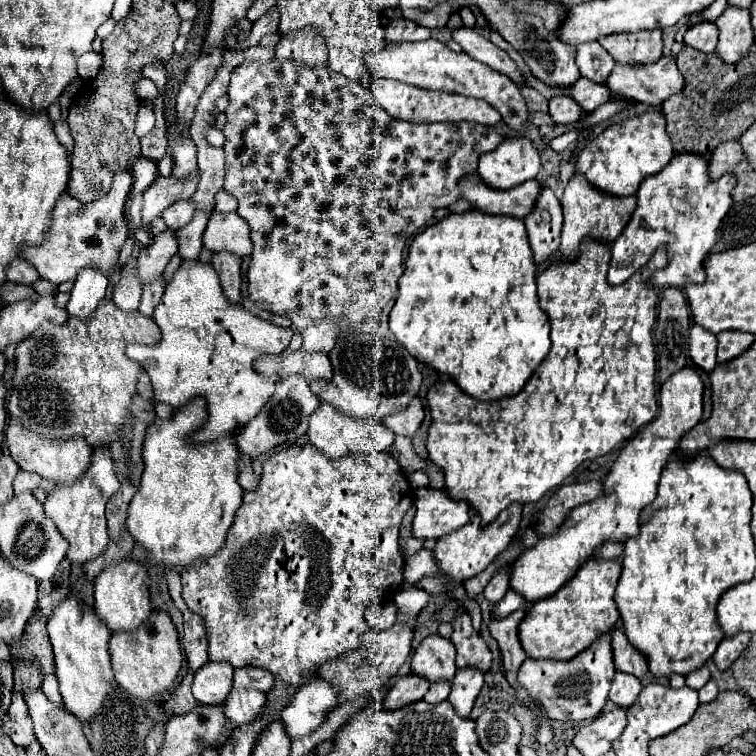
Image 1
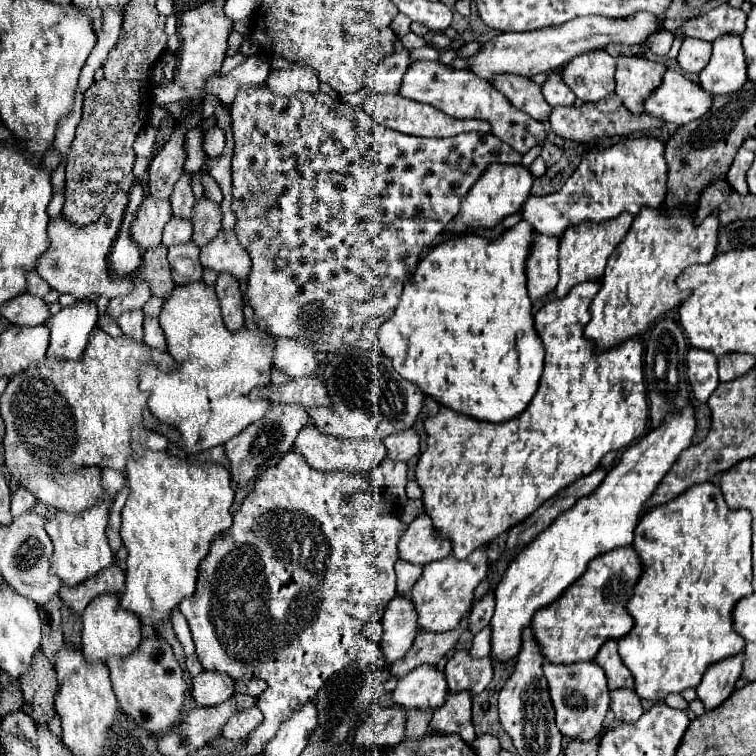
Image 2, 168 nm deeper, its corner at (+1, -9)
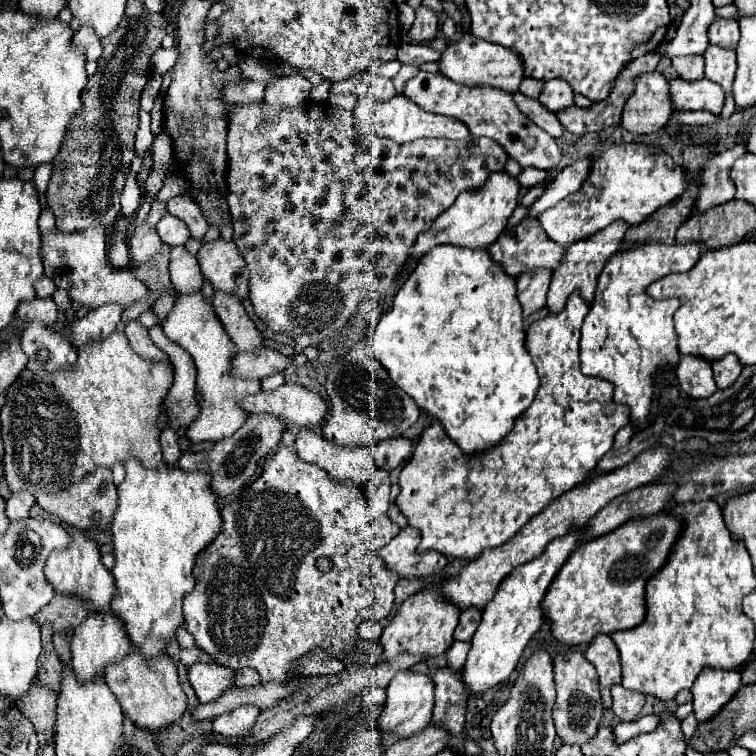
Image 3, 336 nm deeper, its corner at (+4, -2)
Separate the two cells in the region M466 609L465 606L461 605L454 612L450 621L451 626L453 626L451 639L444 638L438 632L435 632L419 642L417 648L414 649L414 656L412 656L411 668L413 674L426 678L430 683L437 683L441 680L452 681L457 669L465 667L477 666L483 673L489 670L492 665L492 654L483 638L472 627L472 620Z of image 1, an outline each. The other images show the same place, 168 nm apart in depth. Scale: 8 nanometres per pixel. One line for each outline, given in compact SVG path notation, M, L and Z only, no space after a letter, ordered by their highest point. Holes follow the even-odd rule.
M465 606L457 607L450 621L453 626L451 641L456 648L456 666L458 669L477 666L485 673L492 665L492 654L488 645L471 624L471 618Z
M438 632L429 634L414 649L411 668L413 674L426 678L430 683L452 681L458 669L455 644Z

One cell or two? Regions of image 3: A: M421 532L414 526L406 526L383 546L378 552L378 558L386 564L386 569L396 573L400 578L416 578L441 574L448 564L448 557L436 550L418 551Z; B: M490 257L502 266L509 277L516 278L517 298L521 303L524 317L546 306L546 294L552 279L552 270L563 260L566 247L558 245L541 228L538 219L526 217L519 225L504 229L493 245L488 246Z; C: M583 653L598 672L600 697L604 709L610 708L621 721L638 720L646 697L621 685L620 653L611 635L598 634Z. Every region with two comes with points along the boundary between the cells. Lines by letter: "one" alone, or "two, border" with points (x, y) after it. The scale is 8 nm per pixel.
A: one
B: two, border (551, 271), (547, 268), (534, 268), (521, 273), (516, 278)
C: two, border (620, 684), (615, 683), (610, 688), (610, 707)

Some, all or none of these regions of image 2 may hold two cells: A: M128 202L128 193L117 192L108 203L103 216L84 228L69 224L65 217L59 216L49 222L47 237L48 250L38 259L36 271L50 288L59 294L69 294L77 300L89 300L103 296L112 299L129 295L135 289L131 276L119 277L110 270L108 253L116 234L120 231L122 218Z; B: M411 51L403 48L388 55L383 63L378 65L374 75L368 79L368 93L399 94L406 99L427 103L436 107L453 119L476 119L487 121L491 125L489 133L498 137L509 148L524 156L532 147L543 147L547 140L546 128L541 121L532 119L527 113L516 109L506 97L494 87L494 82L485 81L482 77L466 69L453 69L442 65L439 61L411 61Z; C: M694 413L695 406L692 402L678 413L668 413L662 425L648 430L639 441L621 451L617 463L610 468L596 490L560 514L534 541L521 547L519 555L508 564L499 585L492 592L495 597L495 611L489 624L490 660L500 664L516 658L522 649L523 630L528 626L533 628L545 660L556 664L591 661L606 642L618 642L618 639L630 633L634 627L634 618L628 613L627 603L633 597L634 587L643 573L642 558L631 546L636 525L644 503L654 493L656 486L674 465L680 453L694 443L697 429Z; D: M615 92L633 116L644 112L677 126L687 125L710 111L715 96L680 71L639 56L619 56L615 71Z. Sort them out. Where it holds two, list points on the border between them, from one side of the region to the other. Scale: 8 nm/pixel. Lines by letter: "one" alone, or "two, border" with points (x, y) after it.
A: one
B: two, border (411, 63), (403, 72), (398, 90), (399, 93)
C: two, border (630, 546), (612, 548), (598, 554), (552, 602), (542, 606), (532, 616), (531, 625)
D: two, border (668, 66), (659, 85), (644, 101), (645, 111)

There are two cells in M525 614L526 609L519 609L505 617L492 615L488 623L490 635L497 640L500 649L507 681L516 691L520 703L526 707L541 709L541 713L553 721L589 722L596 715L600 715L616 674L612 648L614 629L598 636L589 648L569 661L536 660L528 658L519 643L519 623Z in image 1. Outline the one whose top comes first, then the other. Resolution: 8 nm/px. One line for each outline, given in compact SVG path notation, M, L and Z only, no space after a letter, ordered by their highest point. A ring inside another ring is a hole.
M519 609L505 617L492 615L488 623L488 630L490 630L490 635L497 640L507 681L510 682L514 691L516 691L518 700L526 707L540 709L540 704L530 698L526 690L517 683L518 668L527 659L527 655L525 655L518 638L519 623L521 623L525 614L526 609Z
M614 629L597 637L597 640L569 661L524 660L517 671L517 683L526 690L527 695L540 704L541 713L553 721L586 721L596 715L605 707L608 692L616 674L613 660Z

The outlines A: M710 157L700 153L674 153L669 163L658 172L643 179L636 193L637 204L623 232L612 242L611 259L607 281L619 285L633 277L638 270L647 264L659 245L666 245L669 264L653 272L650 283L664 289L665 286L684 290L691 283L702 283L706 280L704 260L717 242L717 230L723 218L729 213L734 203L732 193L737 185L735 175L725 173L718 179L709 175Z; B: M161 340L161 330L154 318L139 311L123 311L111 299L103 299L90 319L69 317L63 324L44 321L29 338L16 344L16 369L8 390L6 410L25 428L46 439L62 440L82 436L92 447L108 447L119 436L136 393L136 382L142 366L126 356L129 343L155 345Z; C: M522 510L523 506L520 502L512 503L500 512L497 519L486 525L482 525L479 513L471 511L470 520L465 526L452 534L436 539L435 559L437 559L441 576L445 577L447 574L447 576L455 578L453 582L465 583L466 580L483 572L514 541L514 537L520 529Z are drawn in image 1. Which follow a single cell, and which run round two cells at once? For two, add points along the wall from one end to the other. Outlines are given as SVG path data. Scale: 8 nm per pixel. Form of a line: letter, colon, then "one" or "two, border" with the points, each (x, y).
A: one
B: one
C: one

